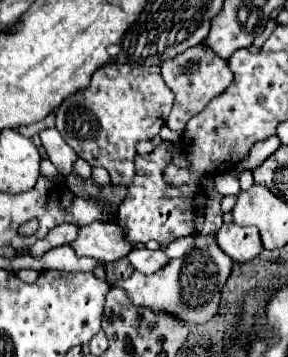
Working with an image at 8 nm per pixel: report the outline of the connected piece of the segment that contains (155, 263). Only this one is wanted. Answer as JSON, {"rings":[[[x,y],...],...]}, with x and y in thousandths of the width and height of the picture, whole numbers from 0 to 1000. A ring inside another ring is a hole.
{"rings":[[[462,695],[448,711],[441,711],[455,745],[476,756],[476,762],[497,762],[497,768],[531,768],[545,762],[552,751],[580,745],[587,739],[587,717],[566,706],[566,700],[517,700],[517,695]]]}

